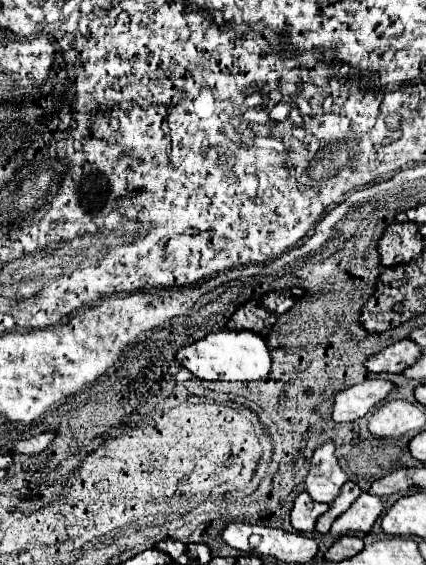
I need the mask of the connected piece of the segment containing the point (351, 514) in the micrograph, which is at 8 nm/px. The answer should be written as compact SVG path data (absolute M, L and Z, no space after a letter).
M363 492L353 506L343 512L331 526L331 536L339 538L345 534L355 534L355 532L363 532L367 534L371 530L371 526L375 524L375 520L379 518L379 514L383 512L383 502L379 496L367 494Z

